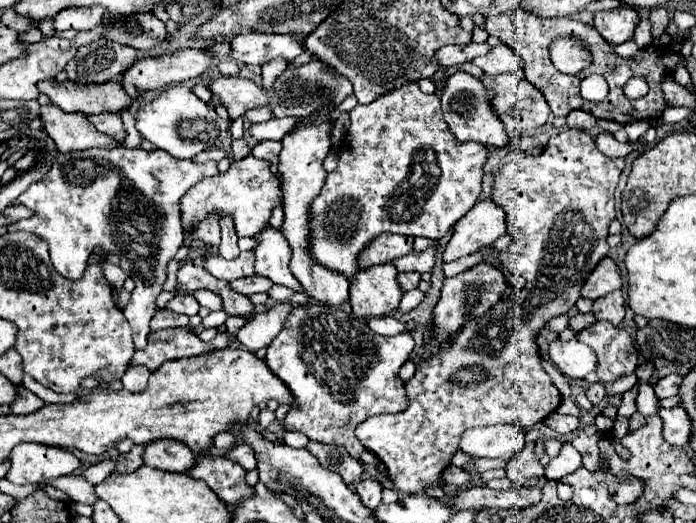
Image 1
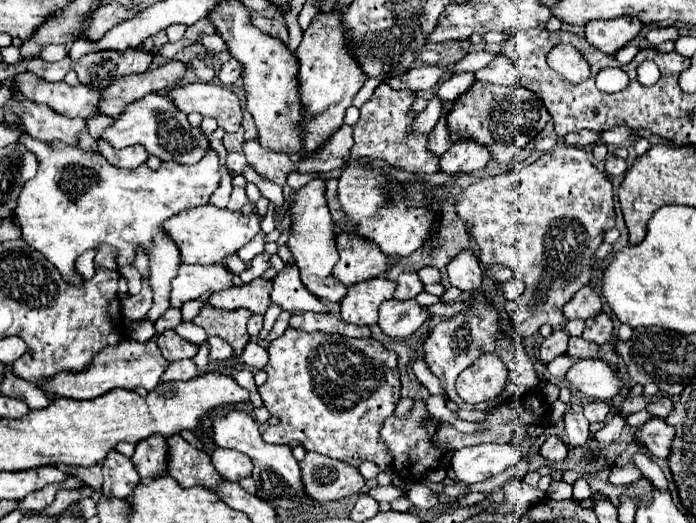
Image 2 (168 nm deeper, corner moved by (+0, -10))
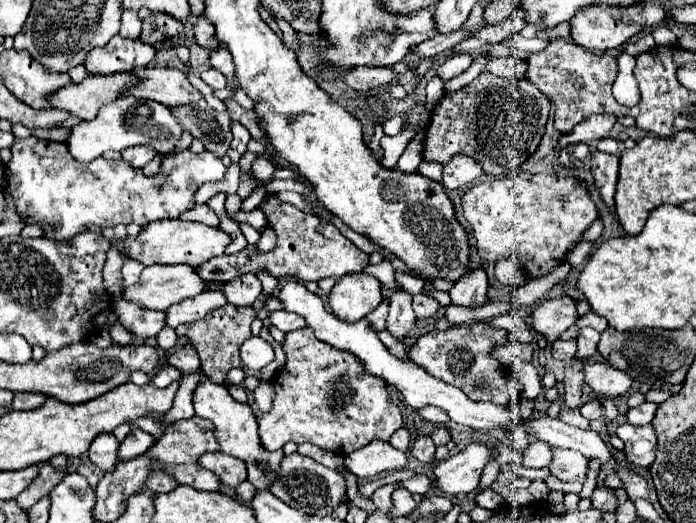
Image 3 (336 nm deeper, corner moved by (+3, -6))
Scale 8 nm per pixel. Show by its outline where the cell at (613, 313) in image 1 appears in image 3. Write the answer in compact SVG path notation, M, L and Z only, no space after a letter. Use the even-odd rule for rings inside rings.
M581 328L581 334L577 338L577 360L589 360L597 352L597 342L599 342L599 332L593 328Z

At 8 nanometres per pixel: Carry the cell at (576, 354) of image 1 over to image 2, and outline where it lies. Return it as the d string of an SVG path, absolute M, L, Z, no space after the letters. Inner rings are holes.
M578 360L572 364L572 368L566 372L568 384L572 388L584 392L586 396L594 400L612 400L618 390L624 386L624 380L602 360Z

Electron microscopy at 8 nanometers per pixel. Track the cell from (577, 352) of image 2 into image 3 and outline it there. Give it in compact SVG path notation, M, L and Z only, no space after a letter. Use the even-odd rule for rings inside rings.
M555 340L551 344L551 356L557 358L557 360L571 360L575 356L575 350L577 350L577 344L575 340Z

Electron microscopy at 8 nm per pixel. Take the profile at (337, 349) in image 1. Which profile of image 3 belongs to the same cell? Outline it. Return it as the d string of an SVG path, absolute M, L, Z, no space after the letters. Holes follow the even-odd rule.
M309 326L289 332L283 344L287 364L273 378L275 398L267 414L257 416L261 446L269 452L279 450L285 442L311 442L335 454L349 454L373 440L389 440L403 426L399 408L391 402L385 382L369 376L353 356L333 352L321 344Z

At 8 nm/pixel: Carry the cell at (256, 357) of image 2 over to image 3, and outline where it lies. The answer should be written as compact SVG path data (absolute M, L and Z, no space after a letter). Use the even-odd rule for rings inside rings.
M251 336L241 346L241 358L243 358L245 368L261 370L263 366L267 366L273 360L273 346L269 342L265 342L263 338Z

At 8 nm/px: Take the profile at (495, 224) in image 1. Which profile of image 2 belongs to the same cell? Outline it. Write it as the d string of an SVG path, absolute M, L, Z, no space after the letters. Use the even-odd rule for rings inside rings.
M472 248L462 250L448 266L446 274L452 286L458 286L464 292L474 292L480 288L482 282L482 268L478 256L472 252Z

